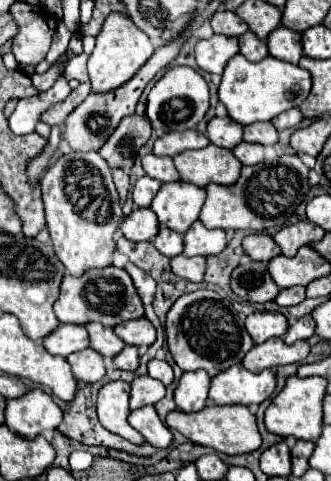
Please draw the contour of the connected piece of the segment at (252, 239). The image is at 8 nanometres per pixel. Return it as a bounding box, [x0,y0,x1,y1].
[242,233,280,263]

